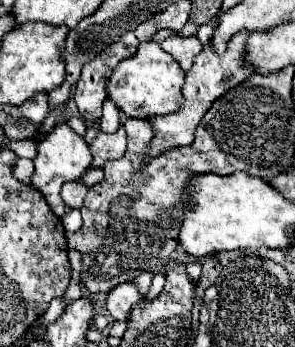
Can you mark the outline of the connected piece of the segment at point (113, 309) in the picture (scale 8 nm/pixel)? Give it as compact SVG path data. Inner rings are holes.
M132 281L122 283L108 293L108 299L106 299L108 301L108 313L118 321L126 319L130 315L130 309L134 307L134 303L138 303L140 299L142 299L142 295Z

